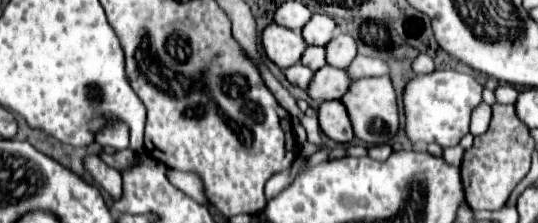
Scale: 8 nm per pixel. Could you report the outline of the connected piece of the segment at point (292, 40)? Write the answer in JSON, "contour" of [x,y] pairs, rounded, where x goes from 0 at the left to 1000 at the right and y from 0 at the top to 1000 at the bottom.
{"contour":[[[498,108],[491,126],[487,197],[491,242],[524,314],[546,296],[558,269],[561,233],[569,224],[569,188],[558,170],[554,143],[532,135],[528,117],[517,108]]]}

